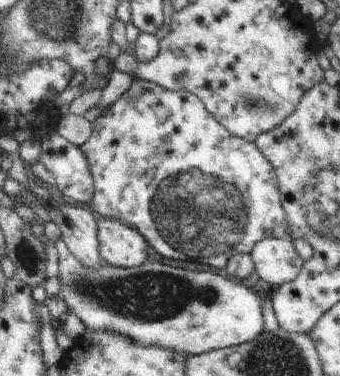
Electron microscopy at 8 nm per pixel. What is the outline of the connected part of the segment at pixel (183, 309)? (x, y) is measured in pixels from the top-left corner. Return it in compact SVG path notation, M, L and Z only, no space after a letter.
M62 237L57 240L56 249L59 252L59 272L57 278L61 283L59 296L66 301L66 304L70 307L70 312L77 314L81 318L84 328L88 328L89 330L109 330L113 333L128 337L139 345L157 346L161 349L173 350L184 356L198 356L207 352L238 346L247 343L248 341L253 341L257 336L260 336L261 333L265 332L266 324L265 317L263 317L263 292L254 290L253 287L250 287L244 282L240 282L238 279L225 279L223 275L219 275L219 273L210 273L209 271L196 272L185 268L176 268L154 262L152 259L145 262L143 265L134 268L120 268L112 266L111 264L90 268L83 265L81 260L77 259L77 256L71 253L71 250Z

